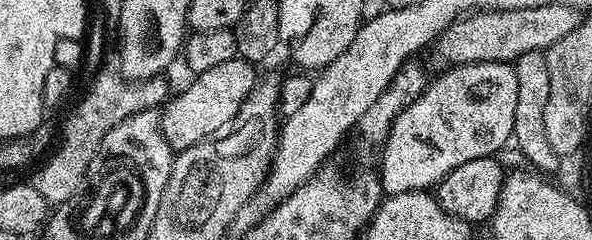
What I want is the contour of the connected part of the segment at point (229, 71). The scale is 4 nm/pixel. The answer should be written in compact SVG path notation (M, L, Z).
M237 56L195 75L191 79L193 82L181 94L173 93L159 111L159 128L170 148L179 152L219 134L230 120L234 120L238 108L242 108L246 96L250 96L255 88L258 81L256 70L253 63Z

